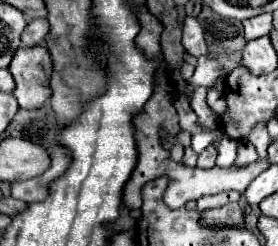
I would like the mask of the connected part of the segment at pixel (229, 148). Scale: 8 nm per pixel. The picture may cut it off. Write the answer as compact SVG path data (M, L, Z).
M224 135L220 145L218 145L218 159L216 159L216 165L220 167L228 167L228 165L234 165L234 159L236 159L236 153L238 153L238 141Z

